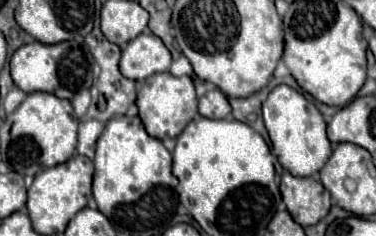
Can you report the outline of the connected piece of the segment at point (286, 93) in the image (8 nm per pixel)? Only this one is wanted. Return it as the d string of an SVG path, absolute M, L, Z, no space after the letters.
M277 85L263 103L263 121L269 131L273 153L277 155L281 167L291 175L309 177L327 163L332 148L325 135L325 119L319 109L297 89Z

